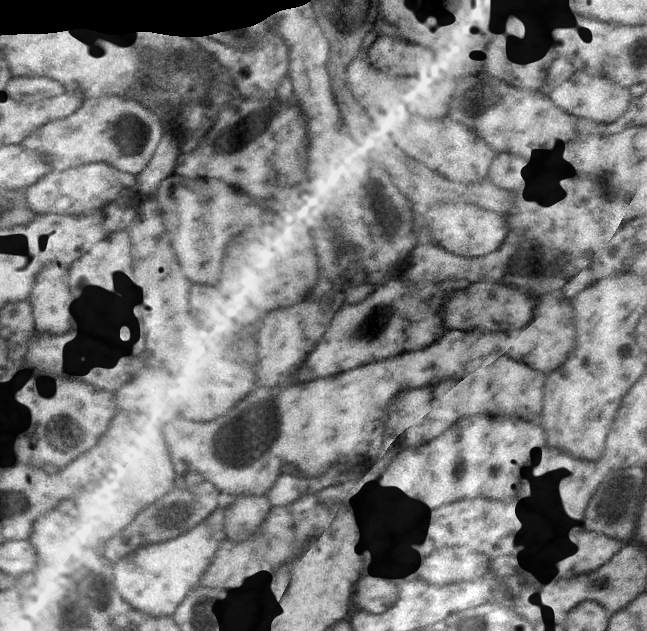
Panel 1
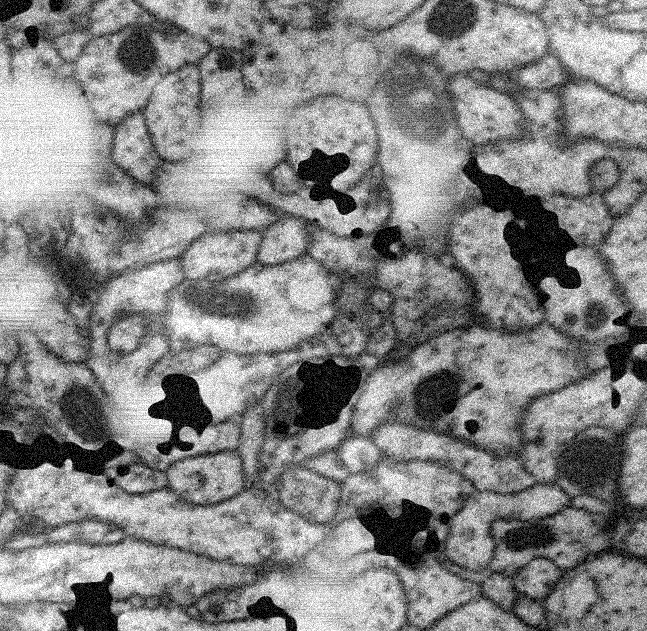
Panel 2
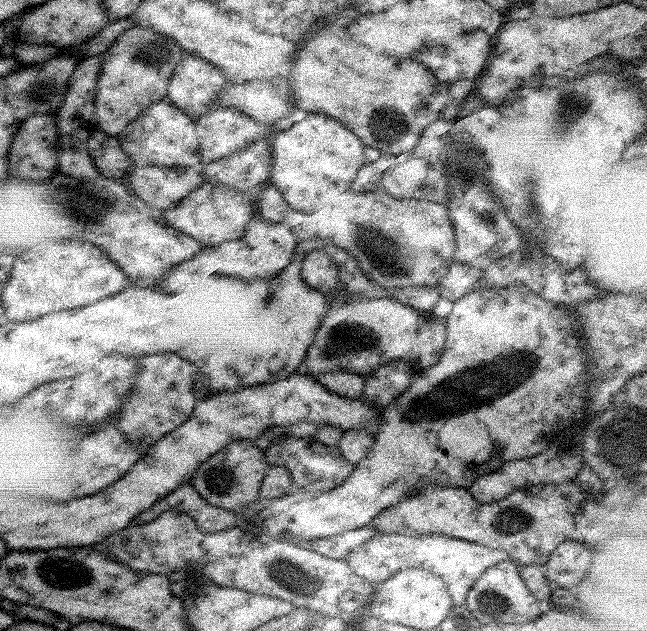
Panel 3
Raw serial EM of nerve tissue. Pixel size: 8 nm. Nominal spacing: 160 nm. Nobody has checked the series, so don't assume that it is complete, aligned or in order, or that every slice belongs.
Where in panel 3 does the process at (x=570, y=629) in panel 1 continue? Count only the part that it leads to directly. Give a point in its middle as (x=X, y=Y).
(x=567, y=568)

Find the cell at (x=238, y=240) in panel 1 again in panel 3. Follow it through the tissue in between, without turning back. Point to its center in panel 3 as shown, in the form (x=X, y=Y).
(x=314, y=164)

